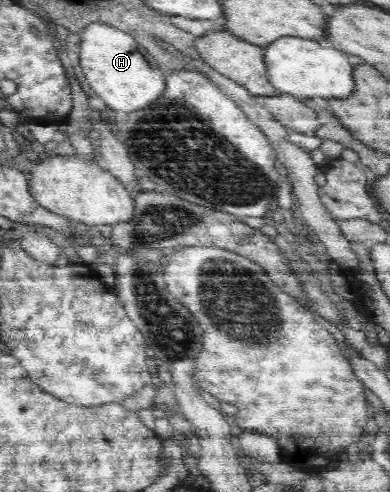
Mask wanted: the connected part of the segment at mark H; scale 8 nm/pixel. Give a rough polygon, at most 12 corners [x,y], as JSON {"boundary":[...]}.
{"boundary":[[81,31],[86,81],[119,115],[144,109],[164,71],[134,35]]}

